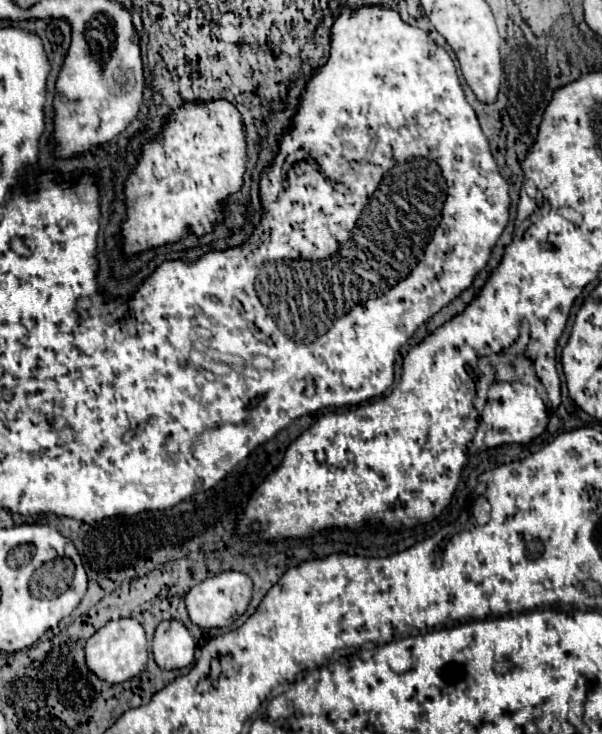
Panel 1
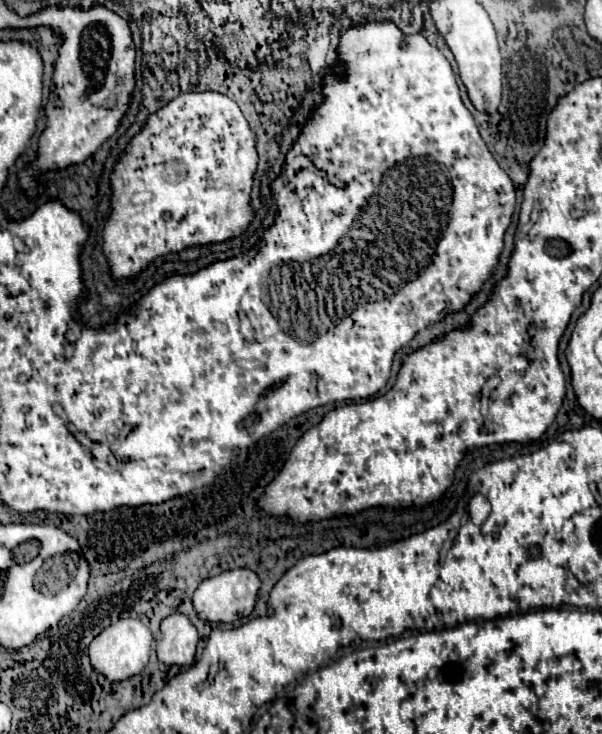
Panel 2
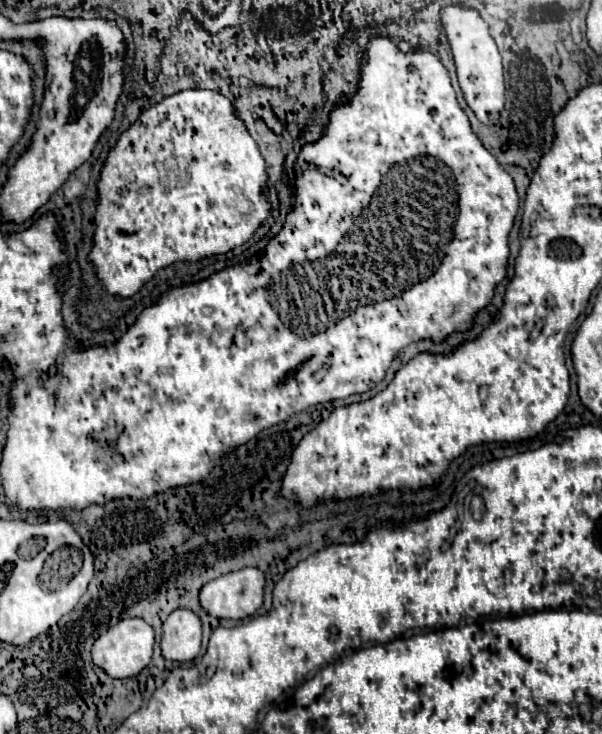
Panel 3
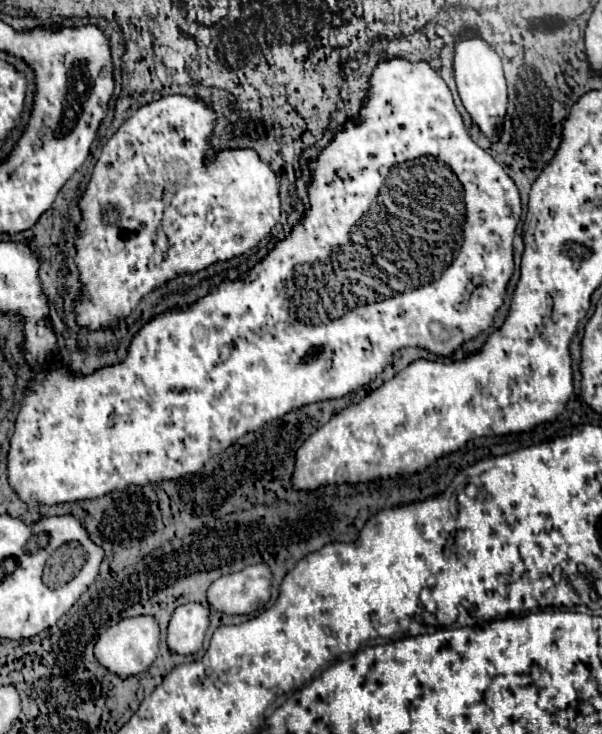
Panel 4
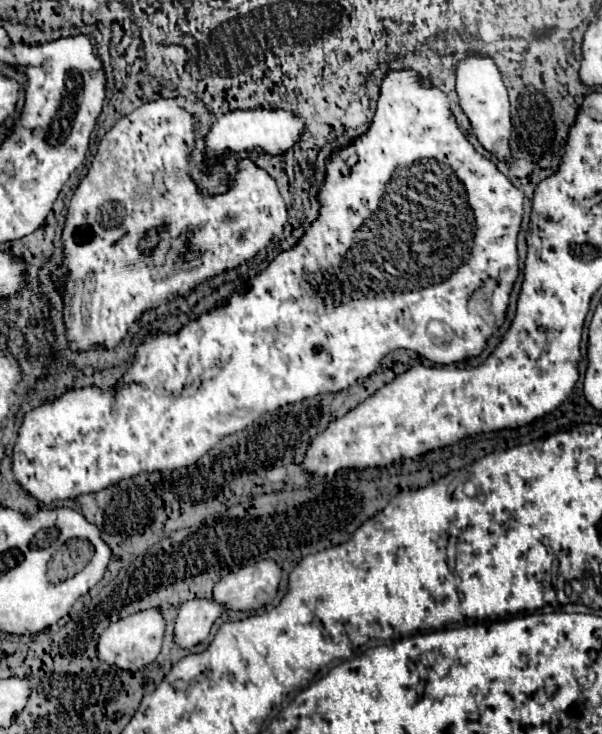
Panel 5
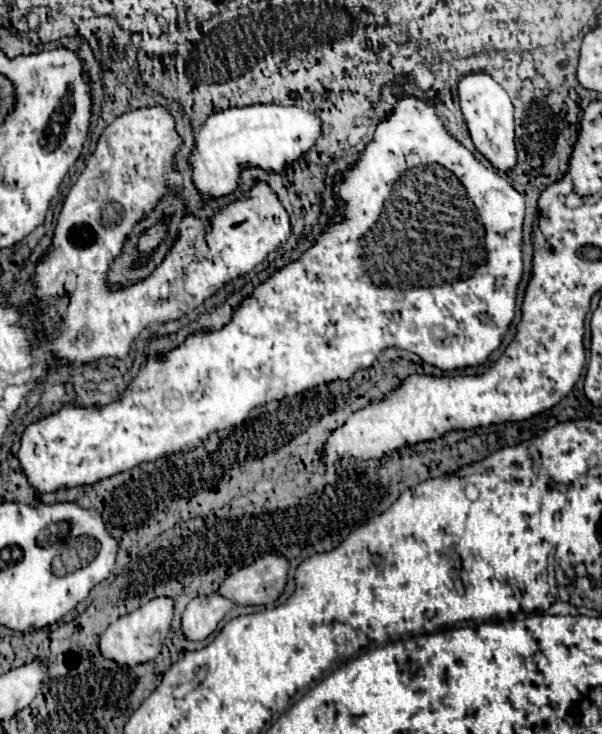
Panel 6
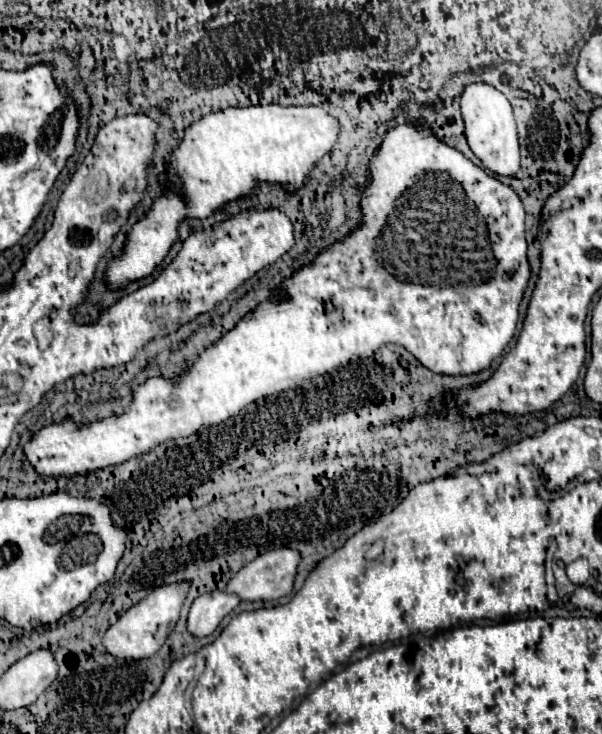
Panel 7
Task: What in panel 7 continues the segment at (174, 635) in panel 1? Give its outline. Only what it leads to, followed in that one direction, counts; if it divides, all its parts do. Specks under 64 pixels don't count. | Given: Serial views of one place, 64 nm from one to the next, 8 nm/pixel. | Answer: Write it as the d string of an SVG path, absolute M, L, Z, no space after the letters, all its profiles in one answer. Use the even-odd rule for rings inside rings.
M210 592L204 596L198 596L188 612L186 628L192 636L208 636L212 634L224 616L228 616L236 604L240 604L240 598L226 592Z

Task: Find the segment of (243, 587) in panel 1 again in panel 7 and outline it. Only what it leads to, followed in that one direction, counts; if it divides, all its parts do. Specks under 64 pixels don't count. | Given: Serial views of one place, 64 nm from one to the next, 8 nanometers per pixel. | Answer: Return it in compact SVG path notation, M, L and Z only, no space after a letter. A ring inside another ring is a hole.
M290 548L270 550L258 556L256 560L252 560L250 564L246 564L236 576L232 576L232 580L226 584L226 592L240 596L240 600L250 600L250 602L278 600L292 590L298 562L300 562L300 554L296 550L290 550Z

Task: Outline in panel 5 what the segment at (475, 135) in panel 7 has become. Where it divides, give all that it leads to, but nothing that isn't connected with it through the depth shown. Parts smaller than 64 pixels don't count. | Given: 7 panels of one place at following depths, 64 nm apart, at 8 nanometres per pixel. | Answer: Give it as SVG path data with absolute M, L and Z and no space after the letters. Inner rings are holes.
M466 54L456 64L456 92L462 110L470 118L472 130L478 136L480 144L490 150L498 160L506 160L510 156L508 138L512 130L510 122L510 102L508 102L508 90L502 82L502 74L494 62L492 56L484 54Z

